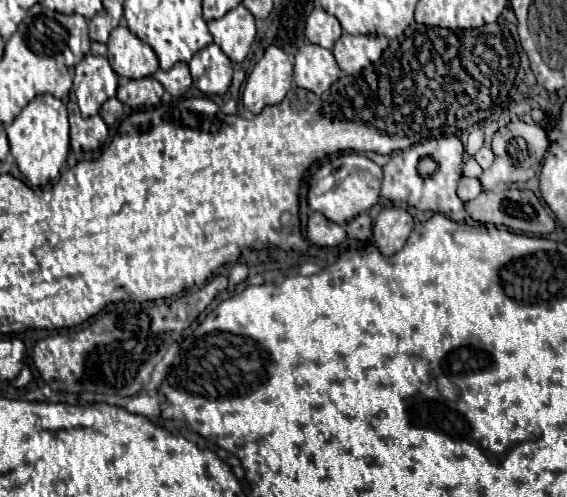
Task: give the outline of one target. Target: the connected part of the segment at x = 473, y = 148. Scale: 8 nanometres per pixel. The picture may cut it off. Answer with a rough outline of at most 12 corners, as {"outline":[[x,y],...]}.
{"outline":[[481,129],[469,131],[465,153],[473,157],[483,145]]}

